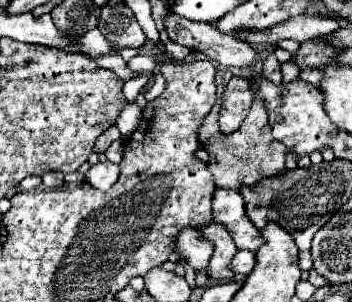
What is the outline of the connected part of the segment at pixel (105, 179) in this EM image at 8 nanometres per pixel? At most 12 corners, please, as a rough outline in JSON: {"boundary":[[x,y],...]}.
{"boundary":[[111,161],[93,165],[85,179],[107,191],[119,179],[119,165]]}

